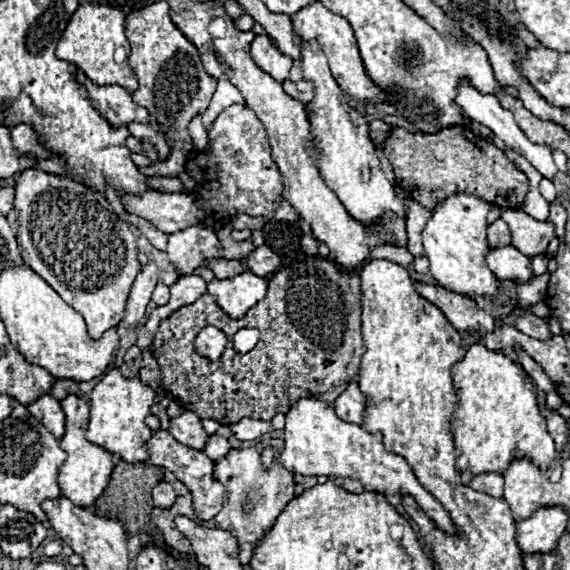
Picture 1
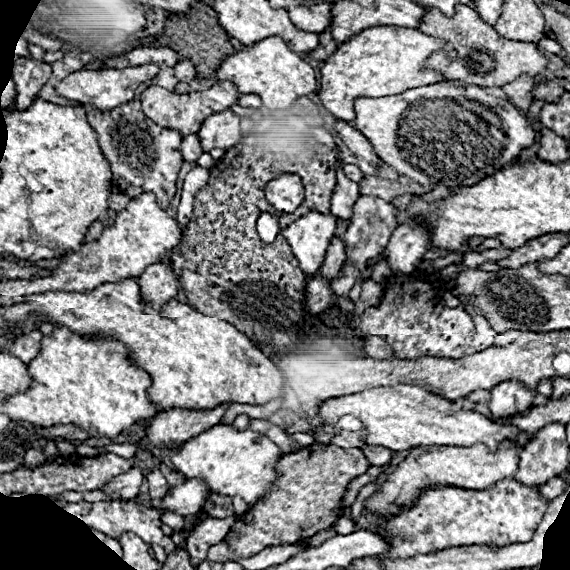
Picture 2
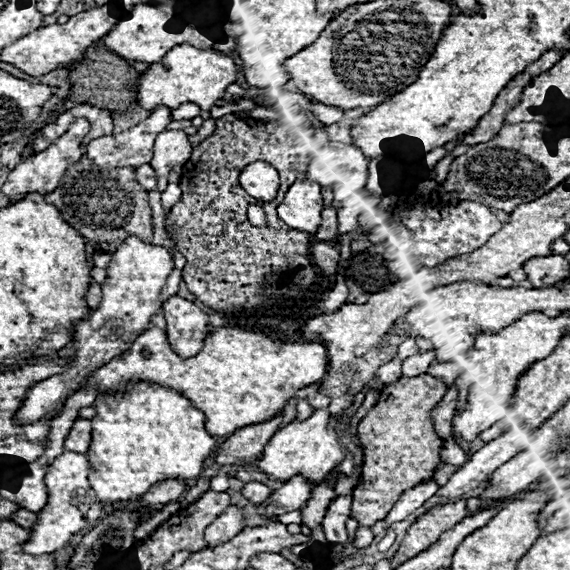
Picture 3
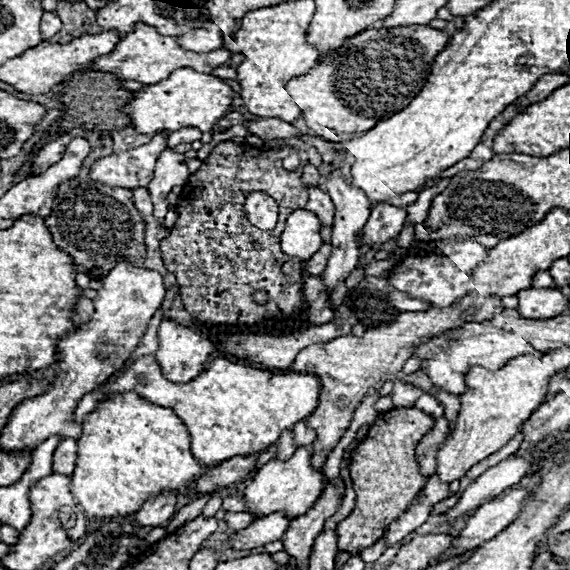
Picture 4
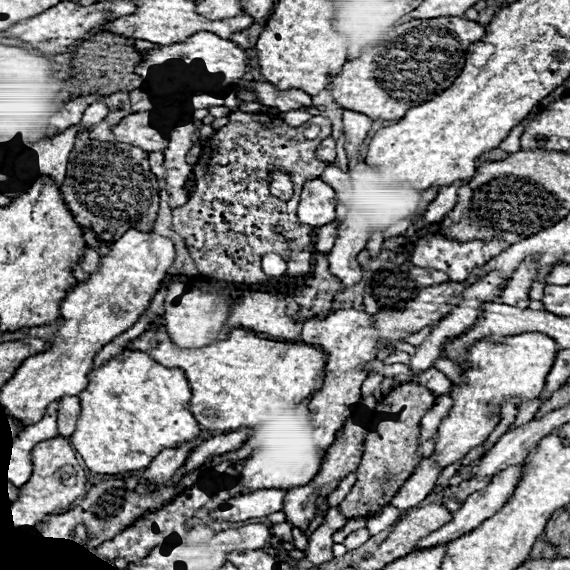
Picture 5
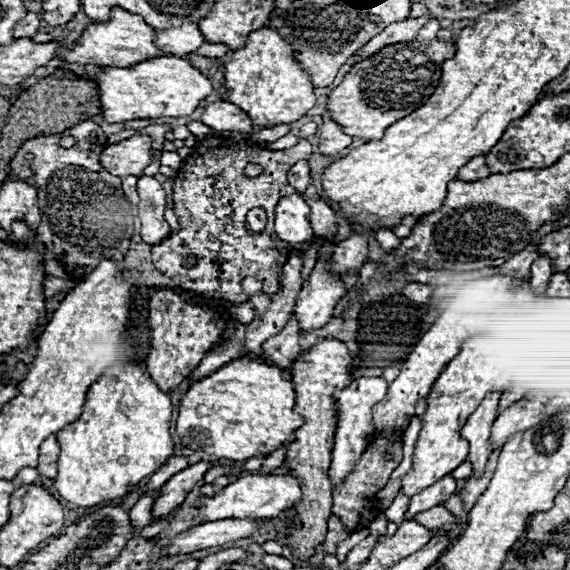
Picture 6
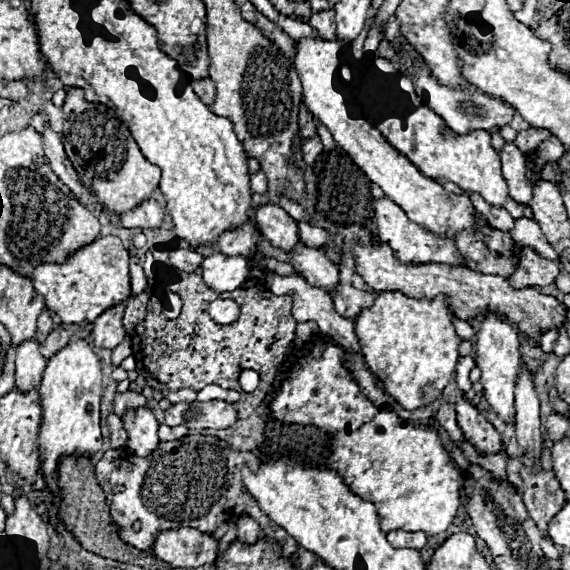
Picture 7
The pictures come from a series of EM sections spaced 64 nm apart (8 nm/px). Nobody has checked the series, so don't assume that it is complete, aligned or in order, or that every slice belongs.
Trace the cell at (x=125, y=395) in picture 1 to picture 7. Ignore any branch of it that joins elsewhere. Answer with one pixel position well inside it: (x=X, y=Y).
(x=72, y=387)

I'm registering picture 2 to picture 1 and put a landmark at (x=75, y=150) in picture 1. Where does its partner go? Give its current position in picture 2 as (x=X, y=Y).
(x=523, y=194)

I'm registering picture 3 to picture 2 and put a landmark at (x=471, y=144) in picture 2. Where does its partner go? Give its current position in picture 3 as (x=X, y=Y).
(x=399, y=45)

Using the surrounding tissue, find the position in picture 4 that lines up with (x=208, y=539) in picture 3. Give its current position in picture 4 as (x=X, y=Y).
(x=194, y=564)

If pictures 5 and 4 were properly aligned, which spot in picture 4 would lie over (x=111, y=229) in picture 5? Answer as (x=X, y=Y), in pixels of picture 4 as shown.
(x=96, y=267)

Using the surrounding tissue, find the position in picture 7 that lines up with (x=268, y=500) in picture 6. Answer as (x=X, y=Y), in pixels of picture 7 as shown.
(x=499, y=335)

